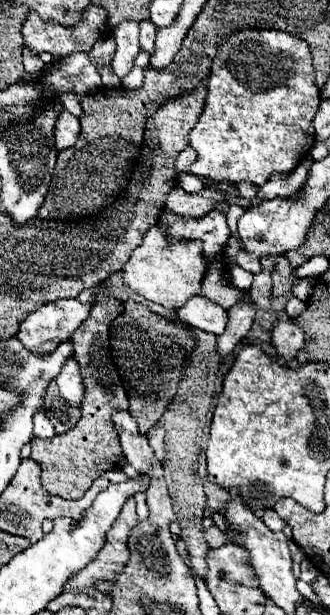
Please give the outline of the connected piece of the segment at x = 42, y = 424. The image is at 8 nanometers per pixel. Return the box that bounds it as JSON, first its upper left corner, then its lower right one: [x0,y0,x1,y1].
[34,411,56,439]

